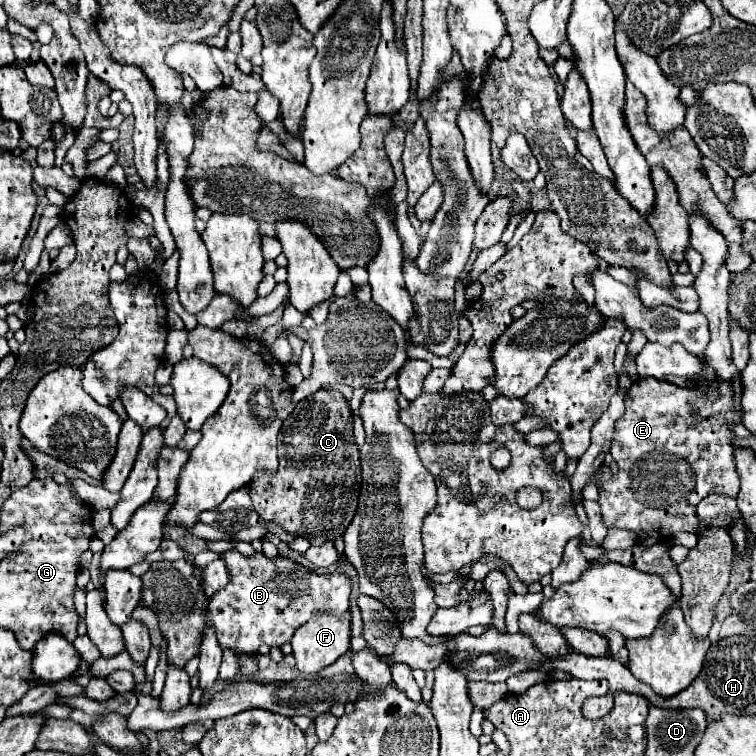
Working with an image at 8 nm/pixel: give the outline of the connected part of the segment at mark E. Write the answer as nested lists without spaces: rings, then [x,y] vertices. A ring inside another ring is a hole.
[[[640,378],[632,384],[632,388],[626,392],[626,412],[622,418],[618,418],[614,426],[614,440],[612,440],[612,458],[618,466],[618,472],[612,472],[610,464],[602,464],[594,476],[592,482],[600,488],[600,508],[602,518],[606,526],[618,526],[626,528],[638,534],[640,542],[650,546],[658,540],[664,540],[672,536],[678,530],[684,532],[702,532],[706,528],[706,522],[698,516],[696,506],[700,500],[704,500],[710,494],[720,494],[728,498],[736,498],[740,482],[734,466],[734,424],[742,422],[742,408],[736,408],[734,400],[734,384],[722,382],[720,386],[720,400],[708,402],[696,392],[688,388],[680,388],[676,384],[670,384],[666,380],[658,378]],[[688,402],[706,402],[706,408],[700,408],[698,412],[688,410]]]

